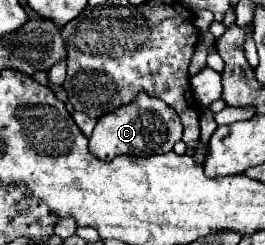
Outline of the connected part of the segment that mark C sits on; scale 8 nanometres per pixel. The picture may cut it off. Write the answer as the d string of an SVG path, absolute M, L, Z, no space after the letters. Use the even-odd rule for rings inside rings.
M140 93L134 103L124 105L98 119L94 133L90 137L90 151L102 161L112 161L116 155L150 157L172 151L174 143L180 141L180 137L182 137L182 123L174 113L174 109L170 109L164 101Z

